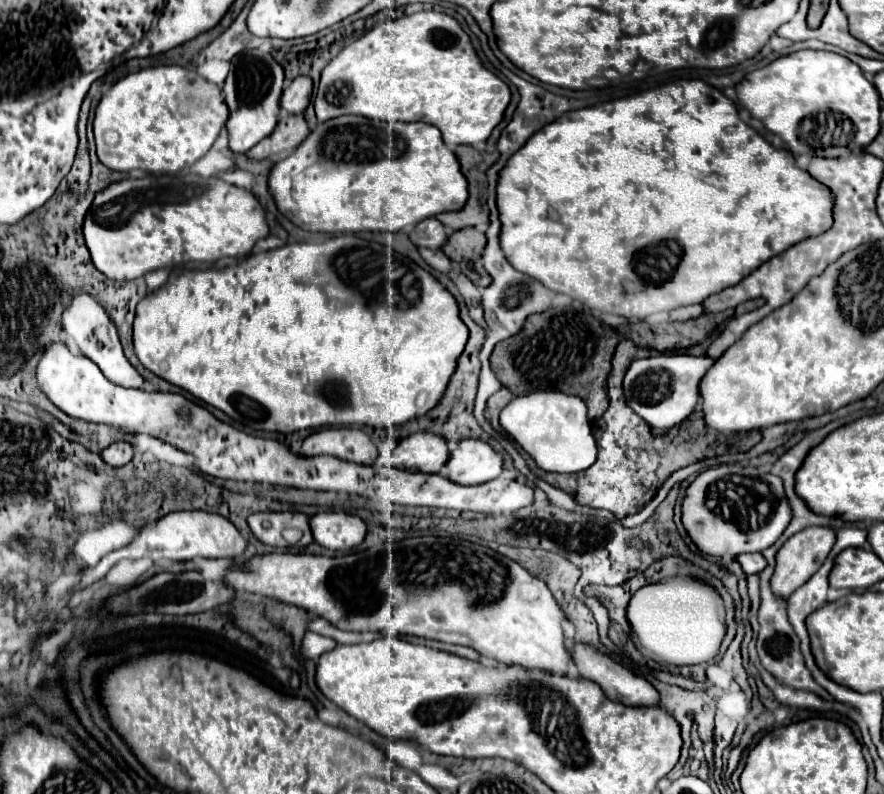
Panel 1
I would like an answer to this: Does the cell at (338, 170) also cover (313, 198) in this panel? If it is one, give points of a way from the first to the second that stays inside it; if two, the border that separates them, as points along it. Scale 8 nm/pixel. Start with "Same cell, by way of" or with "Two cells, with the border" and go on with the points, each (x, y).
Same cell, by way of (325, 184)

